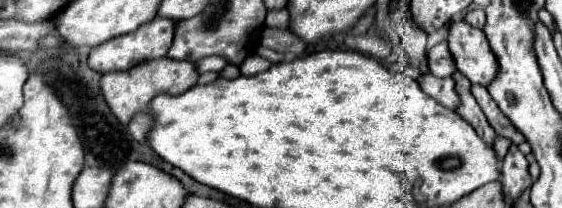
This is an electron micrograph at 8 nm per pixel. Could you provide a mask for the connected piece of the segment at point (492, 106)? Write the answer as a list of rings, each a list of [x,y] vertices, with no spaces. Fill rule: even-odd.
[[[473,85],[473,87],[471,87],[471,93],[473,93],[473,97],[477,99],[479,107],[483,109],[483,113],[485,113],[489,125],[495,129],[497,135],[503,135],[503,137],[511,139],[515,145],[519,145],[519,143],[525,141],[523,133],[519,133],[519,131],[515,129],[515,125],[501,113],[499,105],[493,101],[493,97],[489,97],[489,91],[487,91],[485,87]]]

